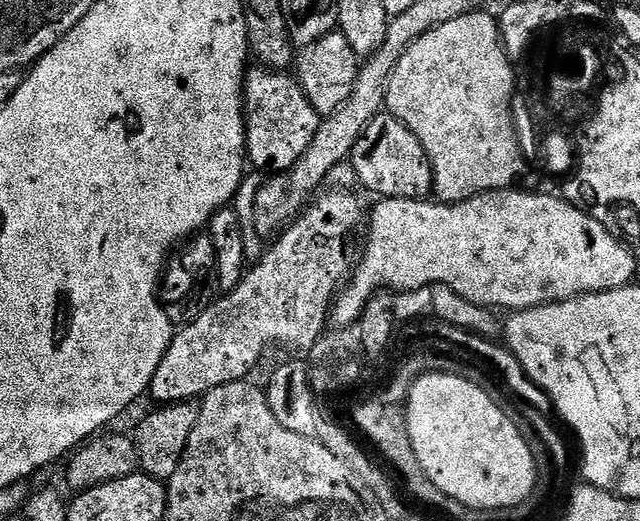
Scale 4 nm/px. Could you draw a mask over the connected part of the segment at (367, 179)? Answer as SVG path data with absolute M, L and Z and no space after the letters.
M381 113L369 121L349 156L358 186L384 199L421 199L432 194L433 169L421 141L409 128L390 113Z

